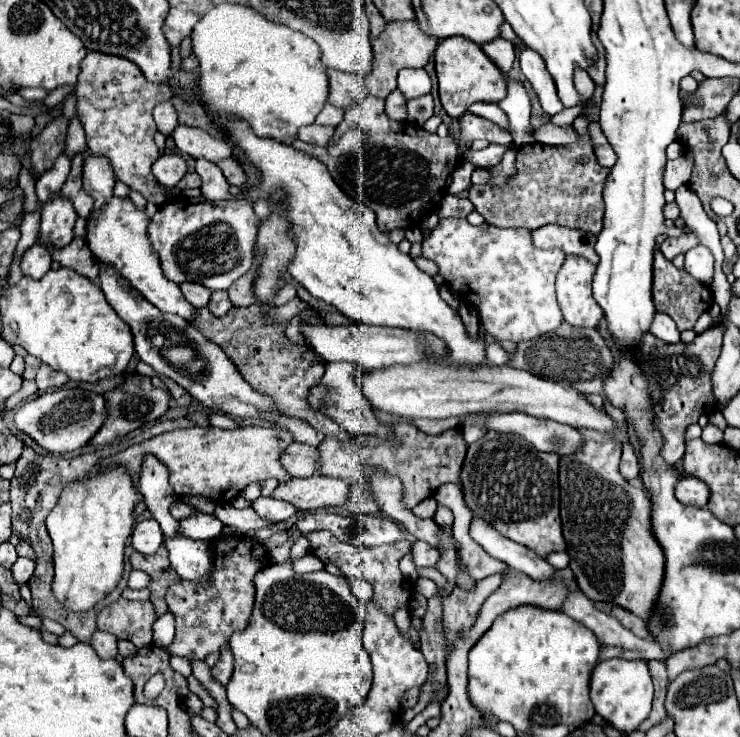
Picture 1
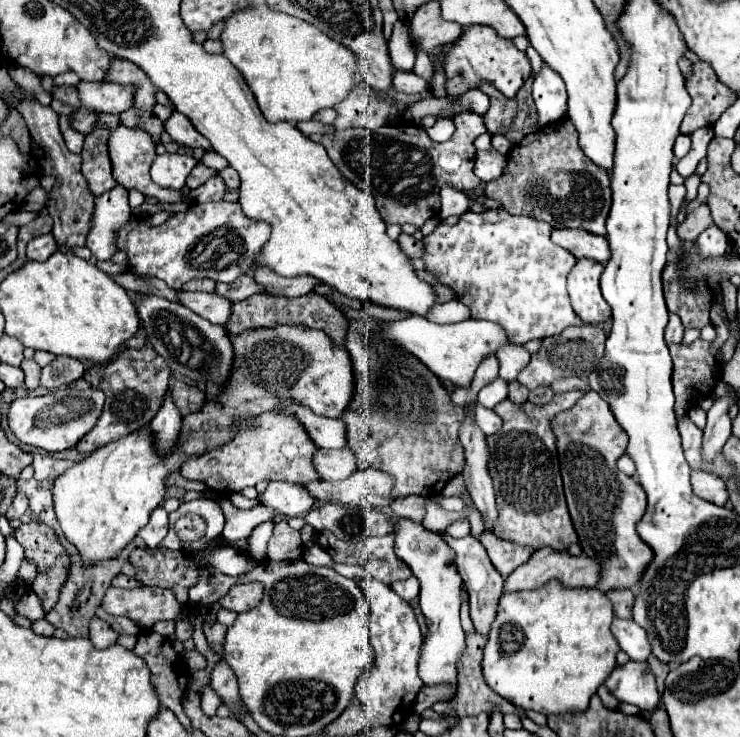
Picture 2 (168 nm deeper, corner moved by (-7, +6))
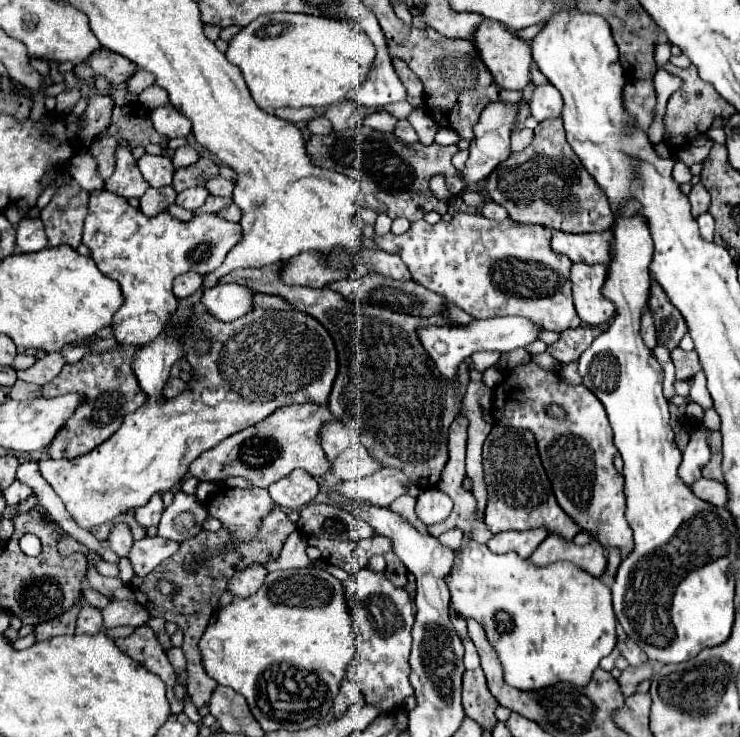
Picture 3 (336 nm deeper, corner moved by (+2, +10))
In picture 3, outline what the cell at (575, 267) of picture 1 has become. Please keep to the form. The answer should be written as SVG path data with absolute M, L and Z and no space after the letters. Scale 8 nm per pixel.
M578 262L572 266L570 282L574 292L574 306L580 320L588 326L600 326L614 318L614 302L610 302L602 294L606 274L608 274L606 264L590 266Z

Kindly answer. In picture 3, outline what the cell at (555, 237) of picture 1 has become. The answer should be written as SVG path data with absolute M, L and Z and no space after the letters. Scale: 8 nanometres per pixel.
M612 230L594 232L594 234L566 234L554 232L552 248L558 254L568 256L572 262L588 262L588 264L608 264L612 242Z

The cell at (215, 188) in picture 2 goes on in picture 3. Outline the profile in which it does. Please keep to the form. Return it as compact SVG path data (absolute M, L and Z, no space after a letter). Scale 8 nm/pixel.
M198 186L198 188L188 188L188 190L180 192L176 196L174 204L180 208L186 208L186 210L198 210L206 198L208 198L208 192L202 186Z

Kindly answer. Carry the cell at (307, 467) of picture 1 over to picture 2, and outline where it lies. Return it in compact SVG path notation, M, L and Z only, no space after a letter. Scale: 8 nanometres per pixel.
M319 448L315 452L313 466L319 478L323 480L343 480L357 470L357 458L349 448L339 448L339 450Z

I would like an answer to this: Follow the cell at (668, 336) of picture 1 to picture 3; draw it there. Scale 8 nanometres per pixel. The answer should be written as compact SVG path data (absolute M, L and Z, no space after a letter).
M648 310L642 314L640 334L642 334L642 340L646 342L646 346L652 350L656 346L656 328L654 328L654 318L652 318L652 314Z

